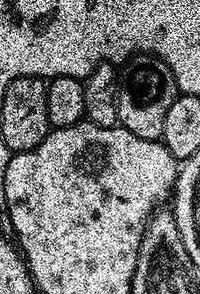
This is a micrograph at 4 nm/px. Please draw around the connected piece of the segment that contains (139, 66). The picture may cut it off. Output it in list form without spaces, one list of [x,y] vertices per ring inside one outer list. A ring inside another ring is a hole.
[[[150,54],[131,57],[122,65],[119,74],[119,93],[117,94],[118,127],[137,134],[137,138],[162,140],[165,130],[165,113],[180,95],[173,70],[161,62],[161,58]]]

